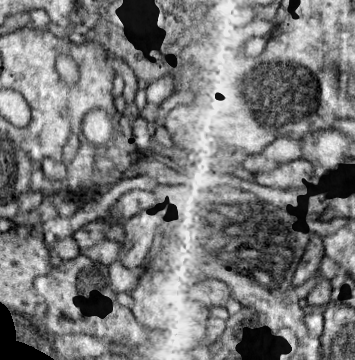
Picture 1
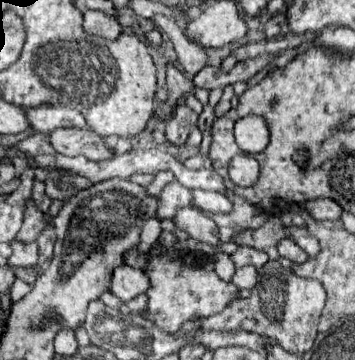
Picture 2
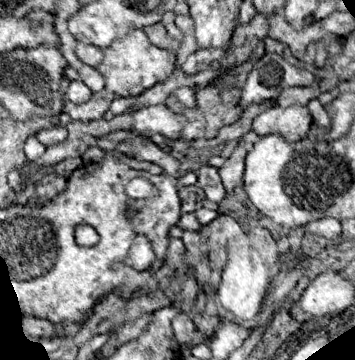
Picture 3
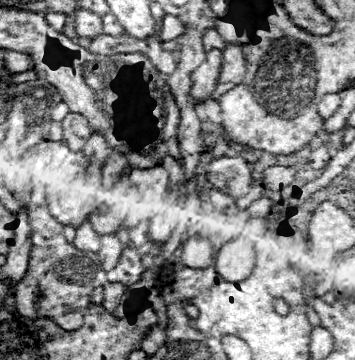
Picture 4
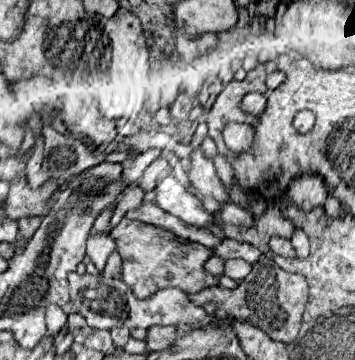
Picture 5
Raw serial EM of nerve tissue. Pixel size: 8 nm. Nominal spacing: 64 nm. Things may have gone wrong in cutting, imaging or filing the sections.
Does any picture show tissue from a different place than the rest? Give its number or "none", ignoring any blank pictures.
none

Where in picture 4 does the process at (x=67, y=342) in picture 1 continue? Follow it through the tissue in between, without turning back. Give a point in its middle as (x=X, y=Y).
(x=13, y=269)

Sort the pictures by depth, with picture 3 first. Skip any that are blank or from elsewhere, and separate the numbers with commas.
3, 5, 2, 4, 1

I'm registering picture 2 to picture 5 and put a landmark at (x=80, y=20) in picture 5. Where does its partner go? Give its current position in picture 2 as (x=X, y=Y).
(x=78, y=43)

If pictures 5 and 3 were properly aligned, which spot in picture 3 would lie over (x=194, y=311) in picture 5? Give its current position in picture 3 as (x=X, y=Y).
(x=75, y=29)

